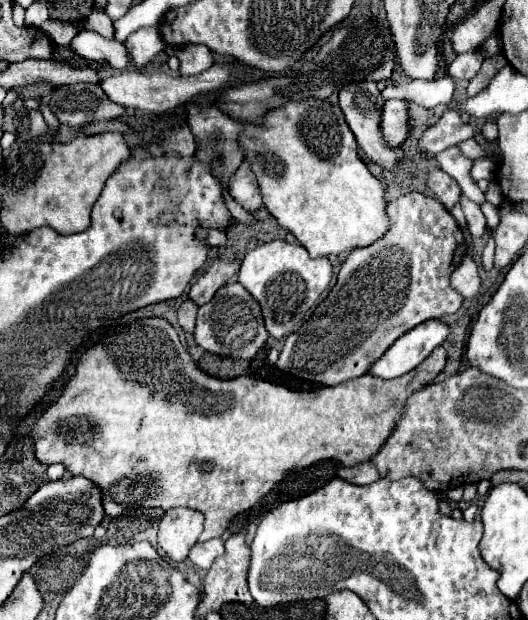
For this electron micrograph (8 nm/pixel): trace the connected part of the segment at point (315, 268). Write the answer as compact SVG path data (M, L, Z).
M280 238L246 252L238 270L238 282L244 284L244 288L248 288L258 300L266 320L266 328L274 338L288 336L290 332L298 330L304 320L308 320L308 314L316 306L330 280L332 264L328 258L310 258L304 246L300 246L298 242L290 244Z

